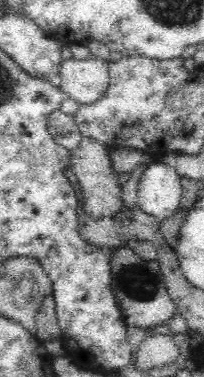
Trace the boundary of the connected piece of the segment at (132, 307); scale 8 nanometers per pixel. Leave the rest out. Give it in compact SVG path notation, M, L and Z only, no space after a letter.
M127 244L109 252L112 272L112 291L120 305L124 321L141 329L148 329L166 322L177 314L178 308L164 285L164 276L156 260L146 261L135 254Z

